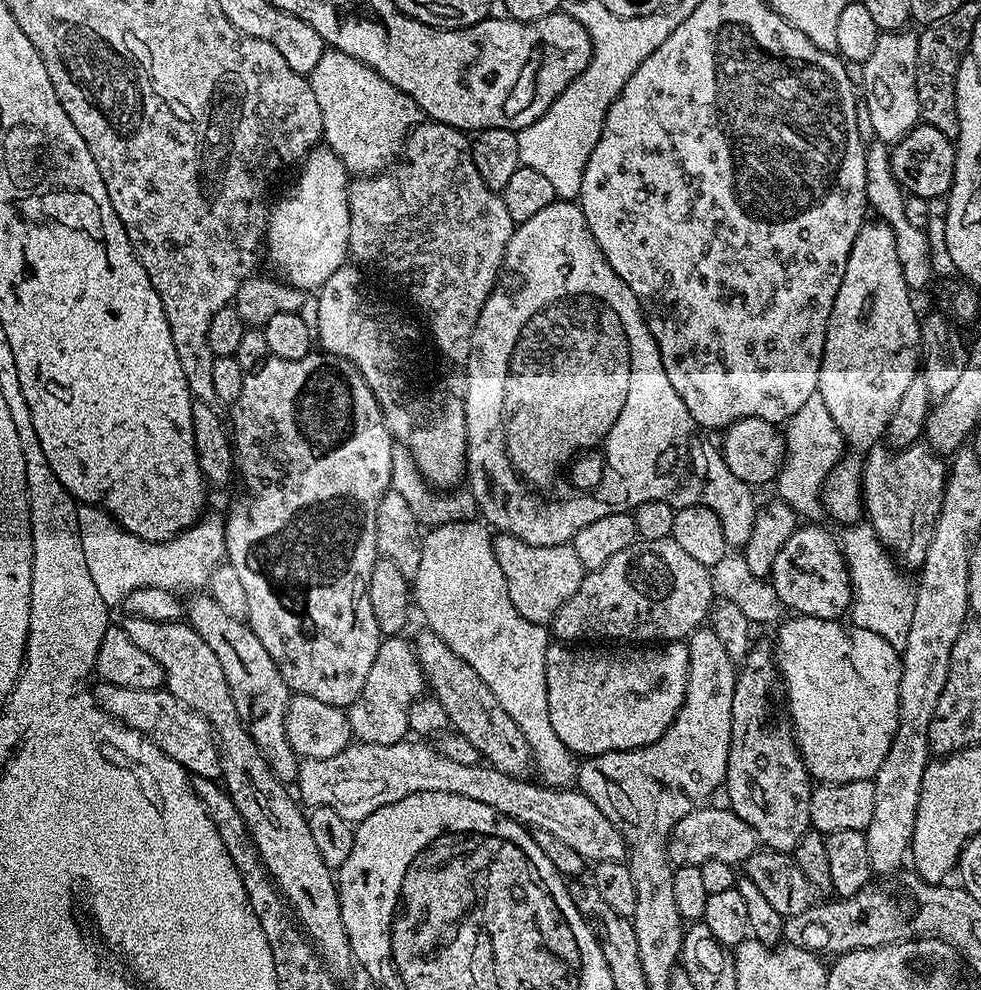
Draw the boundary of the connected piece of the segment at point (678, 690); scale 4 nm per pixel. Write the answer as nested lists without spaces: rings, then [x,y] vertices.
[[[684,640],[659,646],[569,646],[552,642],[547,649],[550,722],[558,738],[581,757],[630,752],[653,744],[672,725],[682,706],[688,681],[688,645]]]

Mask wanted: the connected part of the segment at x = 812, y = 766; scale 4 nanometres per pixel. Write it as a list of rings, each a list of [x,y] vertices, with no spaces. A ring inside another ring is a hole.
[[[793,615],[776,632],[774,648],[776,653],[776,667],[780,669],[782,683],[786,693],[786,711],[792,721],[792,731],[796,737],[796,745],[800,747],[800,756],[813,781],[821,784],[845,784],[851,780],[871,780],[875,776],[878,766],[882,766],[882,758],[886,758],[886,752],[890,750],[890,742],[898,730],[898,690],[902,670],[900,669],[901,653],[886,638],[874,634],[874,630],[860,628],[851,622],[840,620],[823,620],[822,618],[810,618],[809,616]]]

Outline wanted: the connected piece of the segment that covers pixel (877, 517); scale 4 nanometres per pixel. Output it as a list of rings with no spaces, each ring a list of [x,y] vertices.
[[[917,442],[905,448],[890,448],[878,443],[870,449],[862,460],[862,508],[867,523],[872,525],[874,534],[892,553],[893,560],[901,569],[919,570],[926,562],[926,549],[930,538],[934,538],[936,516],[944,501],[944,482],[946,479],[945,461],[927,443]]]

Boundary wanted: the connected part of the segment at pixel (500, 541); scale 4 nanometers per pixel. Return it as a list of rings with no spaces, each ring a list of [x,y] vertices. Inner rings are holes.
[[[500,534],[493,539],[494,558],[498,558],[498,566],[502,566],[502,574],[506,574],[506,590],[510,594],[510,602],[514,602],[514,610],[535,624],[547,625],[556,611],[580,589],[585,574],[582,558],[572,549],[571,543],[552,546],[534,546],[522,542],[516,536]]]

